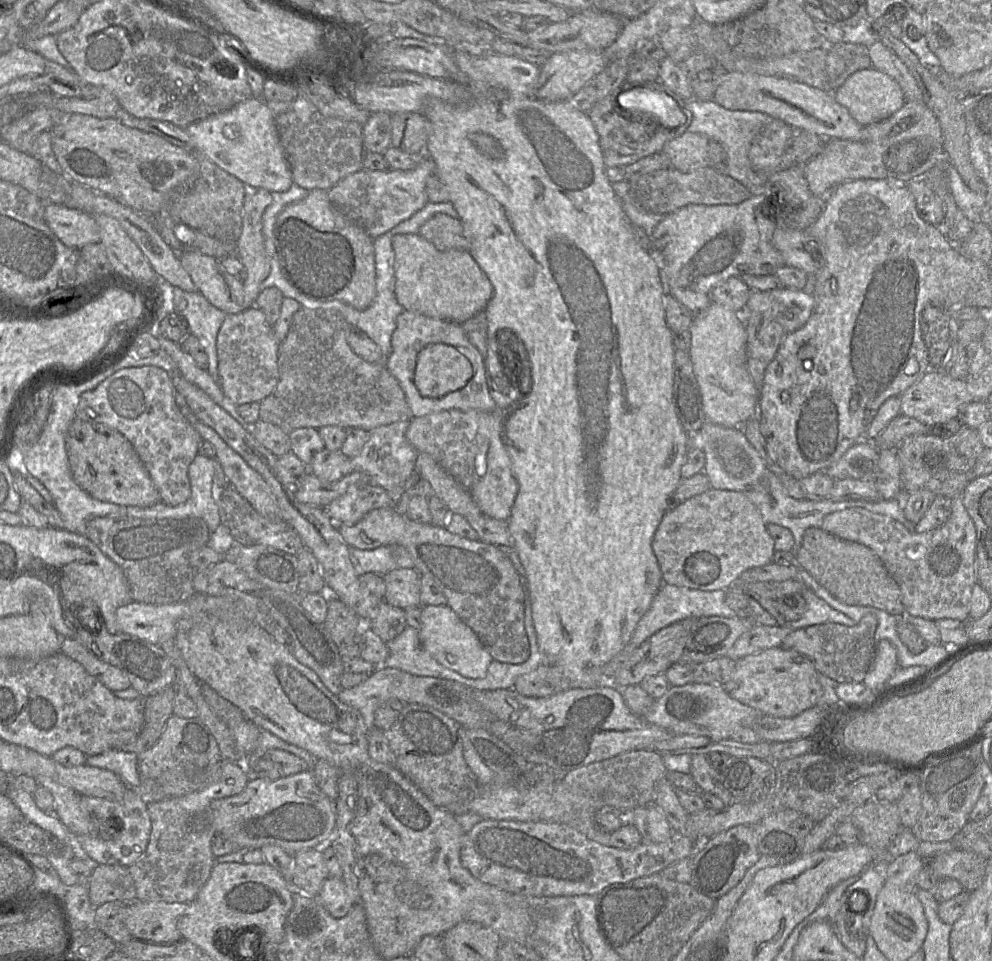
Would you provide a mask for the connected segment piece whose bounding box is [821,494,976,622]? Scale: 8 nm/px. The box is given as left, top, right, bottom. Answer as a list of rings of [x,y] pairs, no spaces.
[[[962,494],[952,498],[951,502],[952,510],[947,522],[941,527],[924,533],[910,532],[893,518],[863,508],[848,508],[827,514],[821,528],[840,539],[862,544],[878,556],[900,588],[904,613],[932,621],[953,619],[966,622],[970,620],[969,602],[972,588],[976,583],[976,529],[963,504]]]

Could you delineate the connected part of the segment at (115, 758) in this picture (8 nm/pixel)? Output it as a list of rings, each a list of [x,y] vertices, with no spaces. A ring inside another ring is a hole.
[[[110,749],[101,754],[87,756],[86,764],[114,772],[128,787],[140,791],[138,754],[120,749]]]

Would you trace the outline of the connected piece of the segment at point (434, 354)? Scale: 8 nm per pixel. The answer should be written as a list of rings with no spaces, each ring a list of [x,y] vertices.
[[[429,344],[417,356],[414,383],[427,400],[463,387],[471,376],[470,361],[453,346]]]

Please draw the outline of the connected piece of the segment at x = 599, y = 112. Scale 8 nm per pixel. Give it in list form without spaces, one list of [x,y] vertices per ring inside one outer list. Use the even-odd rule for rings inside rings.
[[[625,81],[617,90],[596,103],[588,112],[596,132],[599,136],[599,144],[603,154],[603,160],[608,170],[618,169],[633,164],[641,158],[661,152],[663,146],[670,140],[683,134],[691,124],[692,113],[686,107],[687,101],[681,99],[678,95],[665,87],[665,94],[674,99],[674,108],[679,110],[679,125],[674,128],[667,128],[656,122],[655,119],[644,119],[635,112],[639,107],[648,109],[646,105],[635,105],[635,110],[628,107],[633,99],[620,99],[623,91],[633,87],[643,85],[642,83],[630,83]]]

